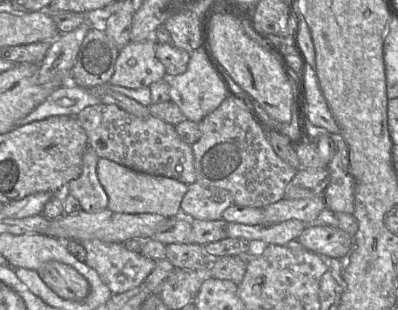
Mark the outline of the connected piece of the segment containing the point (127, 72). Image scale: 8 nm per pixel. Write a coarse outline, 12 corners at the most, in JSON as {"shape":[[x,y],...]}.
{"shape":[[156,41],[119,49],[112,85],[137,89],[167,78]]}

